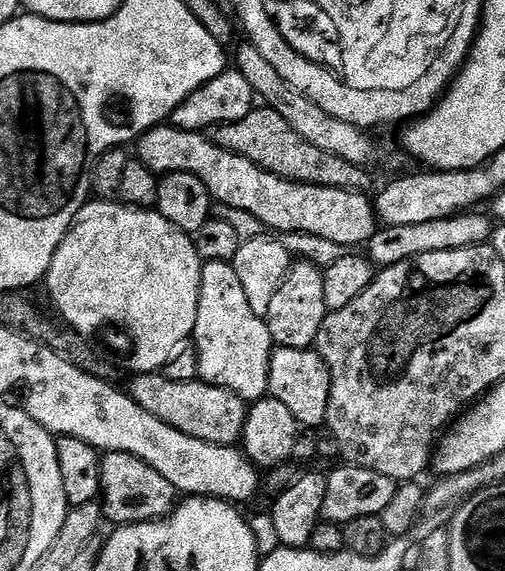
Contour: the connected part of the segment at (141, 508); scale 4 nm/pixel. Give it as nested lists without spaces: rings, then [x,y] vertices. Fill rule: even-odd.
[[[126,452],[105,453],[100,460],[100,493],[102,495],[102,514],[117,527],[135,526],[137,522],[155,522],[167,518],[178,505],[178,491],[162,472],[154,472],[150,464],[138,460],[138,456],[130,456]]]

